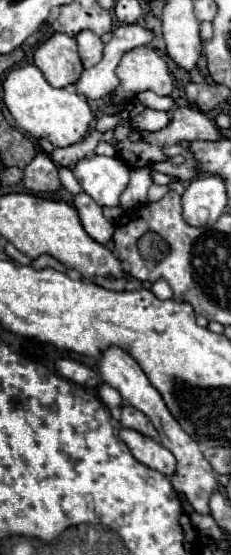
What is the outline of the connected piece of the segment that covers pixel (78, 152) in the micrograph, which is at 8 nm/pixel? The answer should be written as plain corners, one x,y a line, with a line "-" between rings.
91,129
91,133
83,141
75,143
75,145
69,145
69,147
63,147
63,149
55,149
51,159
57,167
69,167
71,169
77,161
93,155
93,151
95,151
95,147
101,139
103,139
103,131

